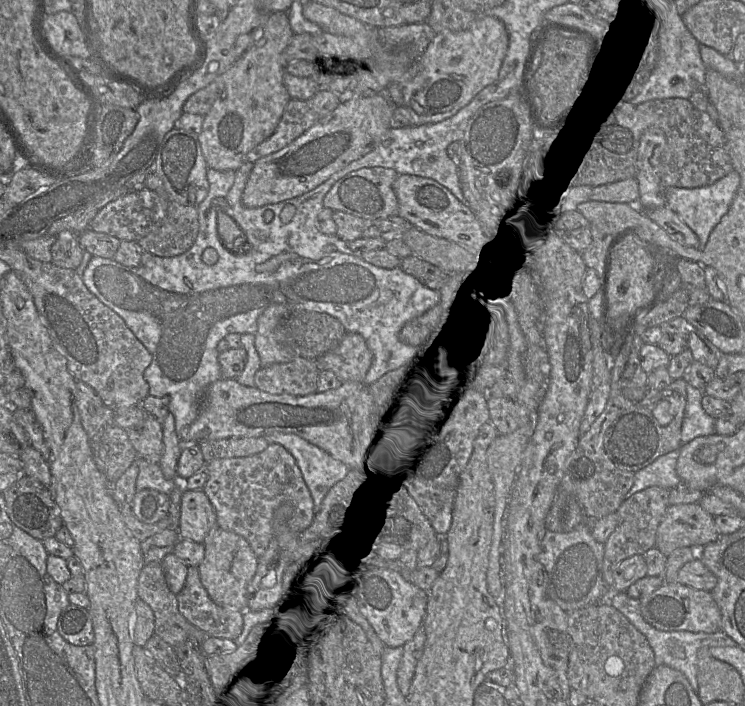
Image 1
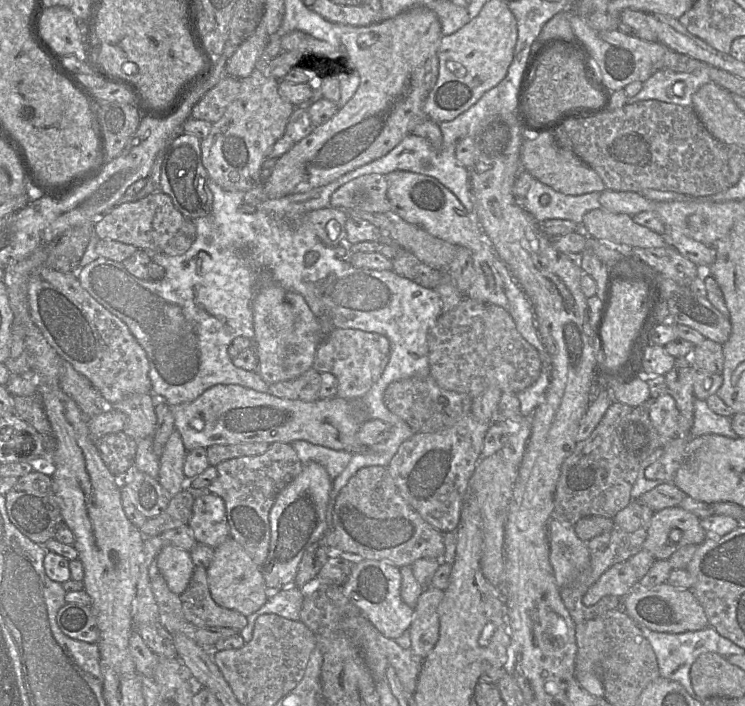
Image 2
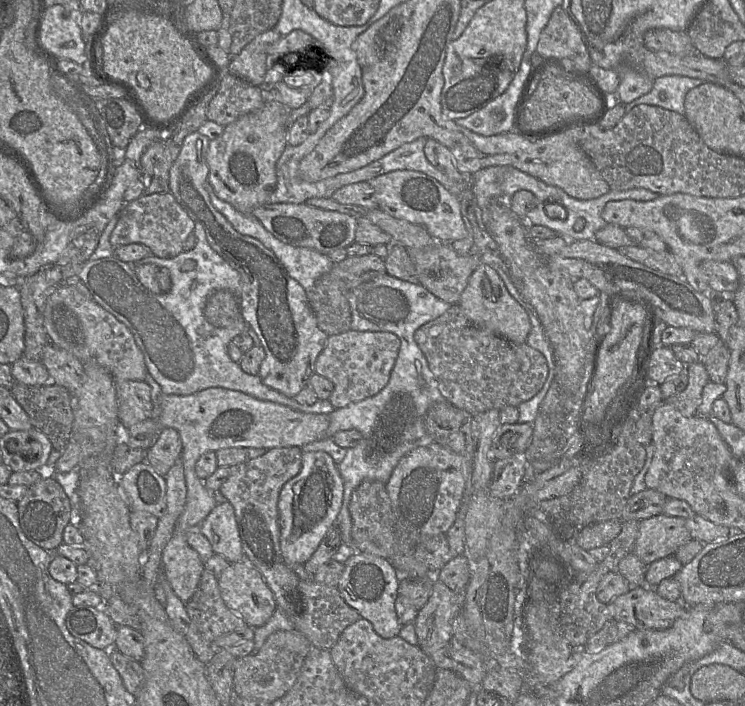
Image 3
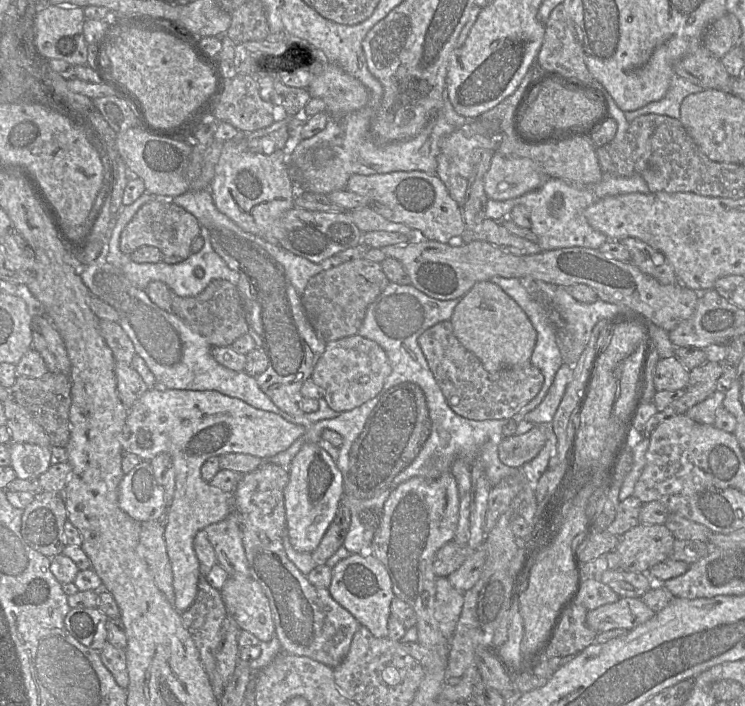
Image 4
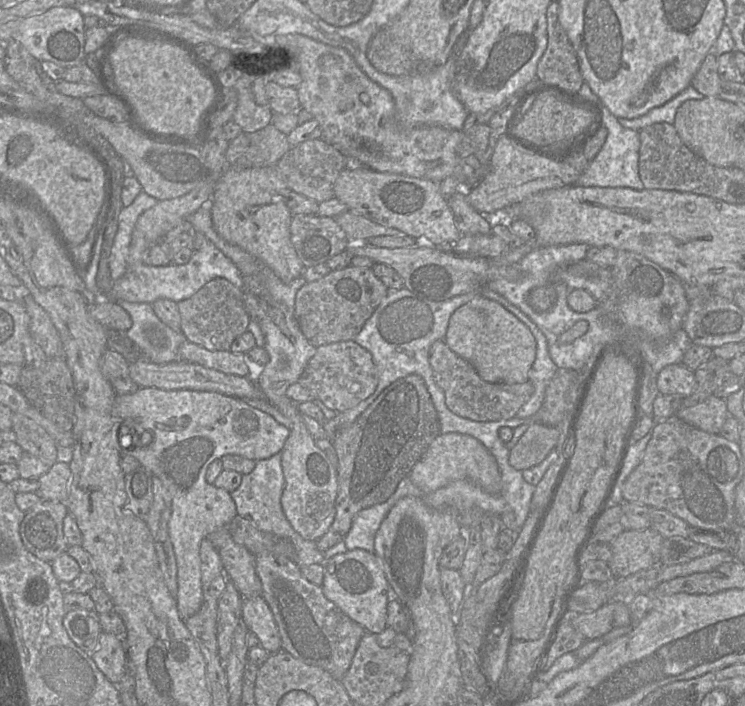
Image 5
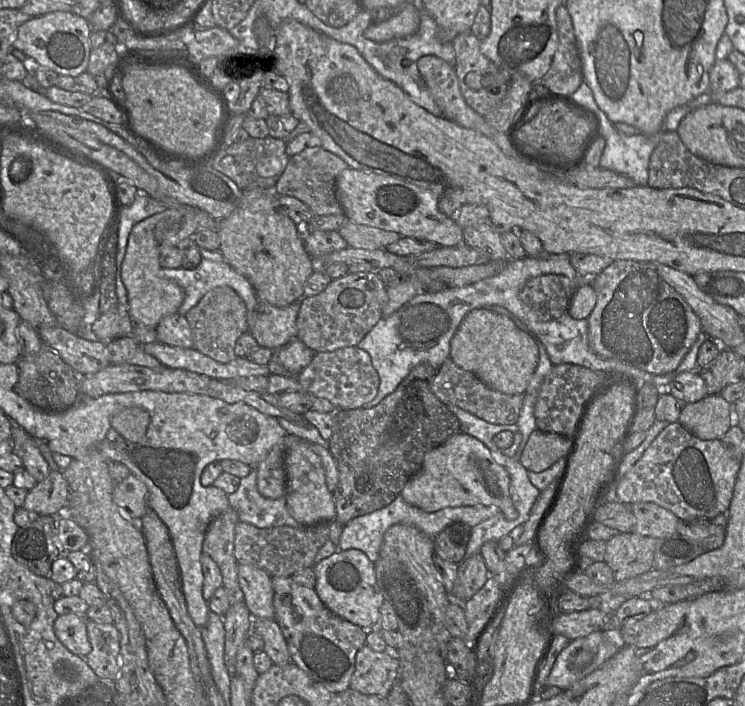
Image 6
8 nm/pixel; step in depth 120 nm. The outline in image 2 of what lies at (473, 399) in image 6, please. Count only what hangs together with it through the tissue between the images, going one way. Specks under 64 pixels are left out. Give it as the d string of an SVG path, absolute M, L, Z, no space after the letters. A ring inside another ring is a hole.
M464 296L454 309L442 313L427 342L431 377L441 388L469 394L472 399L489 386L517 394L541 373L538 351L520 335L509 312L495 304Z

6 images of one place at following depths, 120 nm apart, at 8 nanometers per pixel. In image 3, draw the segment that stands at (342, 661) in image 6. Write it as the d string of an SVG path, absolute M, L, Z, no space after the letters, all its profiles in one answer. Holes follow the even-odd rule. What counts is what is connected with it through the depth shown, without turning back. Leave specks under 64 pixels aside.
M299 447L272 448L257 458L230 466L230 475L219 491L234 508L245 558L263 576L273 592L277 608L313 647L330 651L343 630L360 615L344 601L337 587L300 580L282 557L278 499L284 484L300 472L301 466Z

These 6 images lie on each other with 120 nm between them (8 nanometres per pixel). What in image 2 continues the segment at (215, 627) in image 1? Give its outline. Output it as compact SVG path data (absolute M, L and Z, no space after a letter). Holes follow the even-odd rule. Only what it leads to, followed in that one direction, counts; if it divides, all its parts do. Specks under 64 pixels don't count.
M196 566L187 589L180 595L185 618L199 627L225 627L242 630L247 617L219 606L211 597L206 568Z

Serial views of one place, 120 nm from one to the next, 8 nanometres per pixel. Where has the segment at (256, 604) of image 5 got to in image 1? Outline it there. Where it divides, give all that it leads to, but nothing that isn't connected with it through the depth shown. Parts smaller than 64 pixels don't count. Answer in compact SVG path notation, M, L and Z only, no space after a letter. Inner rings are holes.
M217 526L204 540L205 557L199 565L200 579L210 598L218 605L233 610L248 609L249 586L254 578L258 557L241 535Z

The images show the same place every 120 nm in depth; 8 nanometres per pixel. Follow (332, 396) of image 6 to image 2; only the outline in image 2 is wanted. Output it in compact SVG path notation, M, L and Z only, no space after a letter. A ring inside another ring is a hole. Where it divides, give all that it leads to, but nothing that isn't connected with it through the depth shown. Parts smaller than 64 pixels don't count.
M335 328L319 344L313 367L320 373L329 372L338 381L336 396L361 400L381 377L390 359L390 341L384 335L360 329Z

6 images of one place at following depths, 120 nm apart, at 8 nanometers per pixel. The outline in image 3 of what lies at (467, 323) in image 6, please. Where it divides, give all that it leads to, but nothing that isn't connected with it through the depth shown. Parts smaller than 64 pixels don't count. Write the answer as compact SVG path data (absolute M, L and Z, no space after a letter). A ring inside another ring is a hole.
M481 263L475 269L457 304L475 326L500 335L514 344L526 343L531 330L529 317L510 295L498 273L489 264Z

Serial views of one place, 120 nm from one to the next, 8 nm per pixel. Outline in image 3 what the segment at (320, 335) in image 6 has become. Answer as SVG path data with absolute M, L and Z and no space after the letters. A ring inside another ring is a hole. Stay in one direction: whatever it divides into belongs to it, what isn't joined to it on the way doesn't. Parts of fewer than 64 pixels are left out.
M373 253L347 257L342 262L334 264L329 272L323 274L315 281L307 293L309 304L316 316L319 328L328 336L351 330L352 315L348 301L349 292L385 273L384 259Z

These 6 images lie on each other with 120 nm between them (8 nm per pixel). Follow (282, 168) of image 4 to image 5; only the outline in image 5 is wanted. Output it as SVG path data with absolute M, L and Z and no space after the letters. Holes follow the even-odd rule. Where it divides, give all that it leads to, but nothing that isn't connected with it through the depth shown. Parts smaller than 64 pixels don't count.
M276 165L249 169L227 167L216 183L211 209L218 234L264 262L284 283L303 275L305 269L291 242L293 214L285 201L287 188Z

